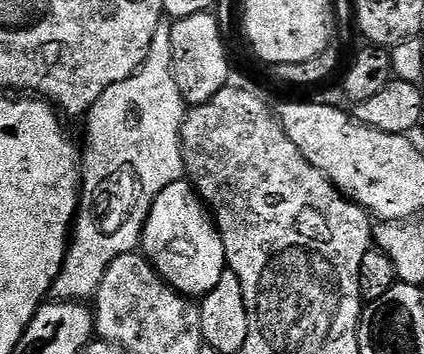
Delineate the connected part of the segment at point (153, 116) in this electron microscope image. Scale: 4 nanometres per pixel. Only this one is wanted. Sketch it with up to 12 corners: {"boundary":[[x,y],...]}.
{"boundary":[[169,30],[85,116],[82,209],[52,285],[93,300],[183,182],[188,104]]}

